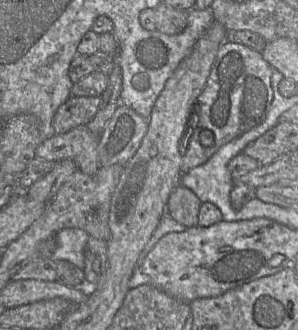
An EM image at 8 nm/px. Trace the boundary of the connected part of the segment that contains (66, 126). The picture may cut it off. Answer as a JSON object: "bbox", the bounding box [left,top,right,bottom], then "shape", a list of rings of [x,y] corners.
{"bbox":[52,96,101,134],"shape":[[[101,96],[70,97],[56,111],[52,127],[55,134],[64,134],[89,123],[98,111]]]}

